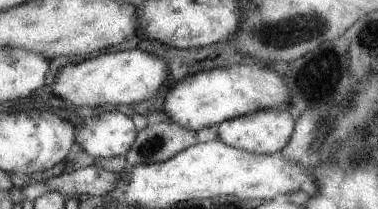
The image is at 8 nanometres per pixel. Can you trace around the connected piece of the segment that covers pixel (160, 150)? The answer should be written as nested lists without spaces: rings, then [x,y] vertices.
[[[176,122],[150,124],[137,133],[129,153],[125,155],[126,164],[144,166],[164,162],[196,143],[196,131],[178,126]]]

